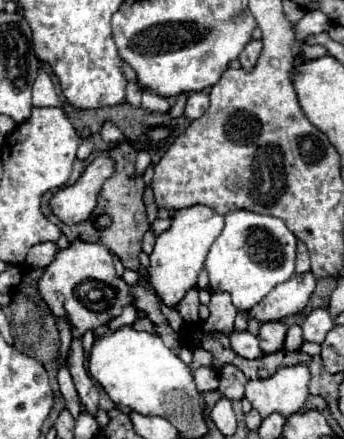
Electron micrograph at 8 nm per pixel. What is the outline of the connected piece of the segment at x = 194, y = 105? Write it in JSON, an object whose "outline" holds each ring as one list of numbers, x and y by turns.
{"outline":[[196,92,196,94,190,94,188,96,188,102,186,102,186,110,184,110,184,116,190,118,190,120,196,120,200,118,206,108,210,106,210,98,206,92]]}

